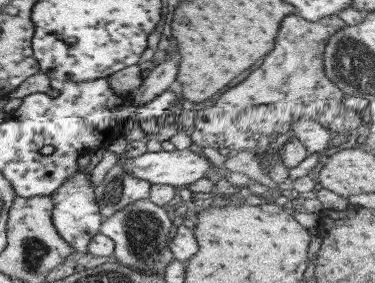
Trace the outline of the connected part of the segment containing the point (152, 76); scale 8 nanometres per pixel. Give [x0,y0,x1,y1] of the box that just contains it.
[131,54,177,104]

